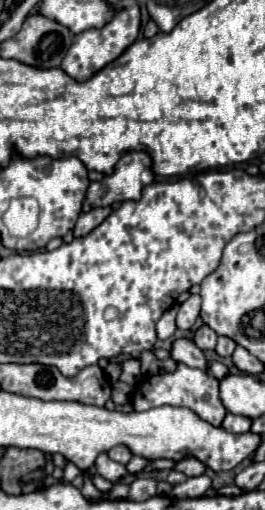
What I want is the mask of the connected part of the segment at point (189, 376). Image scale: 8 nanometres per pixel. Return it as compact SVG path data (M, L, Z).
M178 364L174 372L164 372L164 374L154 374L154 376L144 376L132 396L132 408L136 412L142 410L150 410L156 406L184 406L190 408L192 412L196 412L198 418L206 420L212 426L220 426L224 416L226 416L226 408L220 400L220 390L218 390L218 380L208 374L208 372L198 372L196 368L186 368L186 364Z

